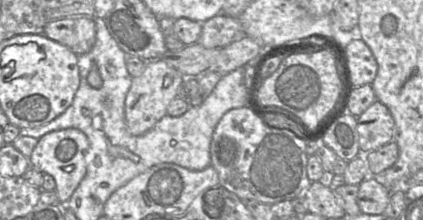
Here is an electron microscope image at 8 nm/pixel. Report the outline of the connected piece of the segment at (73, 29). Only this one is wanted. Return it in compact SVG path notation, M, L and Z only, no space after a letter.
M67 17L48 22L43 35L72 50L77 55L88 53L96 40L93 17Z

